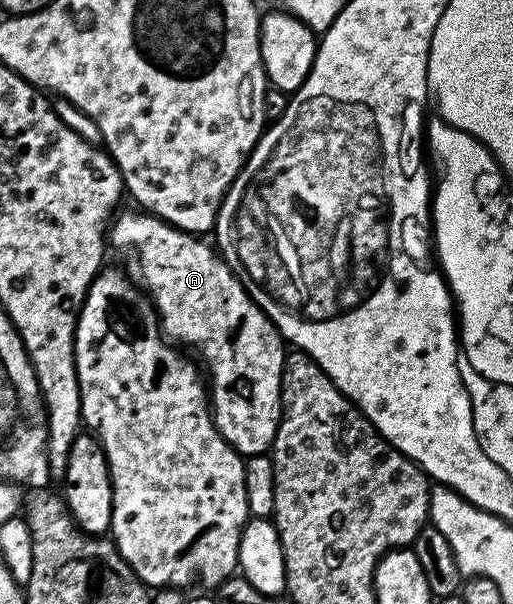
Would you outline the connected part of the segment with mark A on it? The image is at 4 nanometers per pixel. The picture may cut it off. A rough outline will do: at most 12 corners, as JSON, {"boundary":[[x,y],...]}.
{"boundary":[[120,213],[164,335],[231,358],[268,321],[202,237]]}

